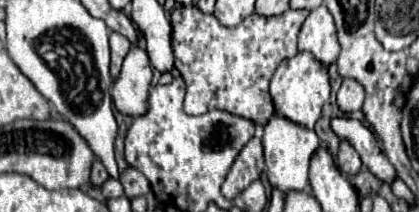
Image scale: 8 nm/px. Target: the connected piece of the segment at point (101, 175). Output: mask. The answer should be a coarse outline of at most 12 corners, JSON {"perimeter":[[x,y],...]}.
{"perimeter":[[96,158],[92,164],[90,182],[100,186],[108,180],[108,172]]}

